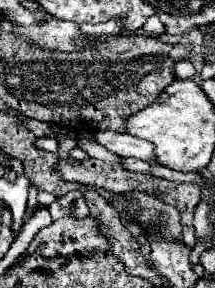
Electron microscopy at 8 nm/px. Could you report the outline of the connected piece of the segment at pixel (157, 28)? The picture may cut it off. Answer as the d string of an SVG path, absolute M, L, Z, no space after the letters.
M149 17L149 19L147 19L147 23L143 25L143 31L145 31L147 35L157 37L157 35L165 33L165 25L159 21L159 17Z

